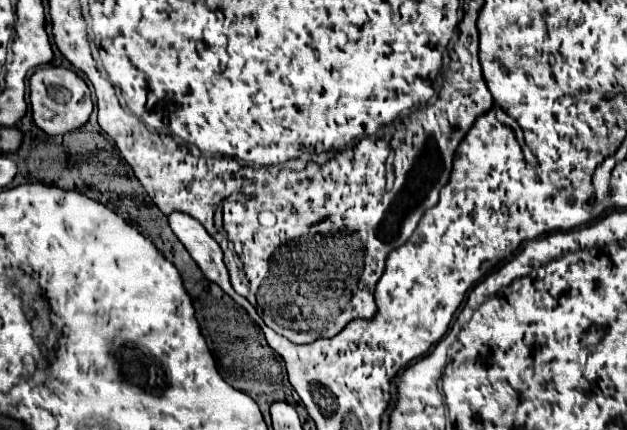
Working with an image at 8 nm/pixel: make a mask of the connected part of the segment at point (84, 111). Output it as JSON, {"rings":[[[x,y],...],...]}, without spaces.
{"rings":[[[44,67],[30,77],[30,107],[34,123],[48,135],[64,135],[80,129],[94,109],[92,93],[86,81],[66,67]]]}

